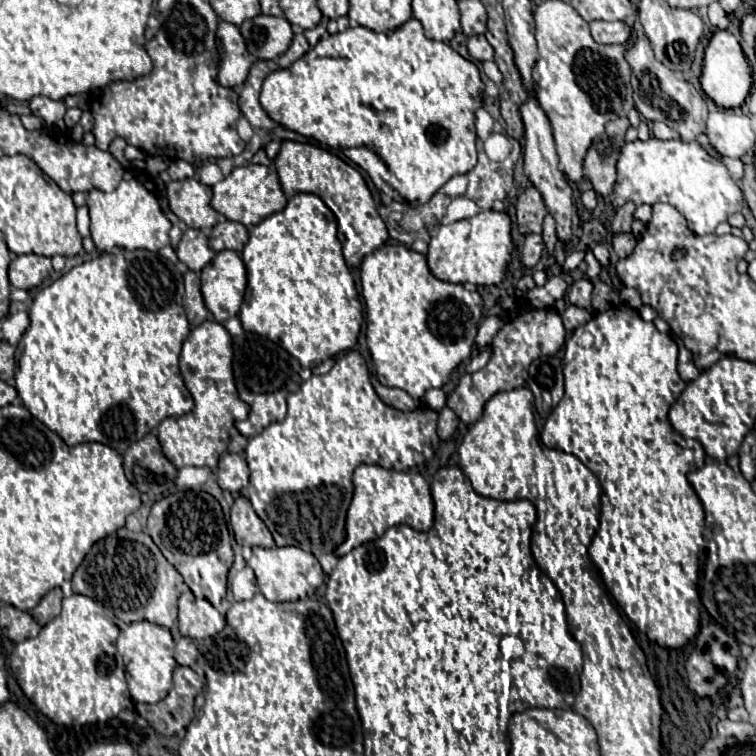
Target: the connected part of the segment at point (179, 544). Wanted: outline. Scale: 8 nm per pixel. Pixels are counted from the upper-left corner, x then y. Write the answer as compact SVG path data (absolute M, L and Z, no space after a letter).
M202 490L170 494L150 508L146 528L166 560L182 574L194 596L206 598L218 608L226 596L226 576L234 562L230 532L218 500Z

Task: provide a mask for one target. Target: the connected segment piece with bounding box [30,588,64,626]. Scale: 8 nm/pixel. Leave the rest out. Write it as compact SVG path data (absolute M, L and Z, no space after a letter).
M60 588L50 590L50 592L40 600L40 604L30 610L32 618L34 618L40 626L48 624L52 618L56 618L56 616L60 614L60 602L62 602L62 598L64 598L64 596L62 596L62 590L60 590Z

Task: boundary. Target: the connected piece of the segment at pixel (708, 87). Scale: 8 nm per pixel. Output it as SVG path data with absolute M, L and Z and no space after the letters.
M716 30L714 36L710 38L710 42L706 46L706 54L704 54L704 68L702 68L702 76L700 76L702 90L706 92L706 96L710 100L716 102L716 106L722 106L722 108L742 106L742 102L746 100L750 86L752 86L752 74L746 66L748 66L748 60L744 58L744 52L742 52L738 40L734 38L734 34L728 30Z

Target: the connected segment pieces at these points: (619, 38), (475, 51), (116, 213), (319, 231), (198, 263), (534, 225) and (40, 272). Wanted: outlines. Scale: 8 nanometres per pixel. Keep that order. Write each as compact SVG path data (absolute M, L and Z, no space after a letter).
M590 22L590 30L600 44L622 44L632 34L632 28L624 22Z
M484 36L468 38L468 52L472 58L476 58L480 62L492 60L492 56L494 56L494 48L488 44L488 40Z
M126 170L124 180L112 192L90 190L88 196L88 212L90 212L90 232L94 246L102 252L110 252L112 248L126 250L160 250L170 244L168 232L172 228L166 214L160 210L156 196L146 188L148 176L140 170Z
M296 194L282 212L264 218L250 230L250 240L242 250L242 260L248 270L248 288L238 316L244 330L280 344L298 358L302 368L314 368L326 358L350 350L360 334L362 304L336 232L338 224L334 212L316 194Z
M186 228L182 234L182 240L176 248L176 254L190 270L200 272L214 258L216 252L208 246L208 238L202 230Z
M532 186L526 188L516 202L516 216L518 216L518 228L522 234L540 234L542 232L542 220L548 214L544 208L544 198L540 192Z
M38 254L16 256L8 268L10 284L14 288L22 288L22 290L38 288L50 276L50 272L52 272L50 258L38 256Z

